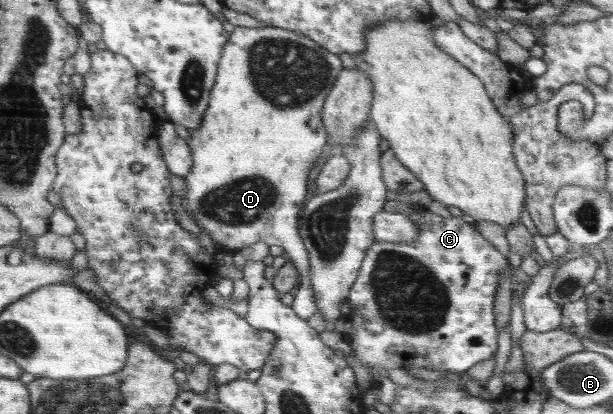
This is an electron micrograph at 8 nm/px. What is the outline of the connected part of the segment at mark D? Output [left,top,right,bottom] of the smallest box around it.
[183,26,343,320]

